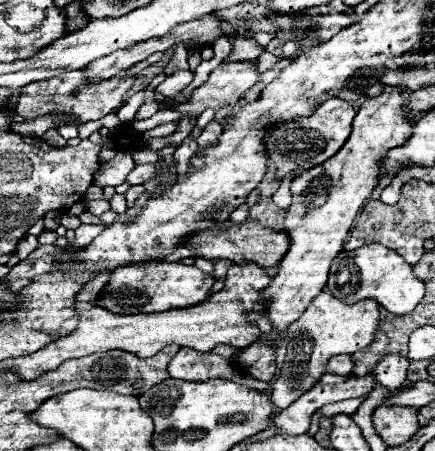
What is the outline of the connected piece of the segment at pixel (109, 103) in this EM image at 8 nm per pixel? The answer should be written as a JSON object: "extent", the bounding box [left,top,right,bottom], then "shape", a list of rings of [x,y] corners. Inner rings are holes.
{"extent":[16,69,136,123],"shape":[[[84,69],[64,71],[62,75],[48,79],[46,83],[32,83],[32,85],[22,87],[16,99],[16,113],[22,115],[24,119],[34,119],[44,113],[74,113],[78,117],[78,123],[98,121],[124,103],[126,93],[136,81],[136,77],[122,77],[122,79],[114,77],[96,85],[86,85],[86,81],[82,79],[82,73]],[[76,87],[80,87],[80,91],[76,91]]]}

